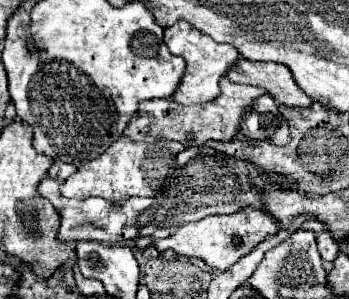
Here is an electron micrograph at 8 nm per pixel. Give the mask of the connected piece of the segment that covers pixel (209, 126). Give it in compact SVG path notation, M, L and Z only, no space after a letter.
M228 77L220 79L220 89L222 89L222 93L218 95L218 99L208 101L208 103L200 103L200 105L190 105L190 107L174 103L172 99L144 101L140 105L138 115L128 123L124 135L134 139L134 141L138 141L144 135L154 135L154 137L180 141L186 147L192 147L192 145L198 147L198 145L204 145L210 139L230 141L240 131L240 121L242 121L244 111L250 109L250 103L254 103L254 99L258 99L266 91L262 87L232 83Z

